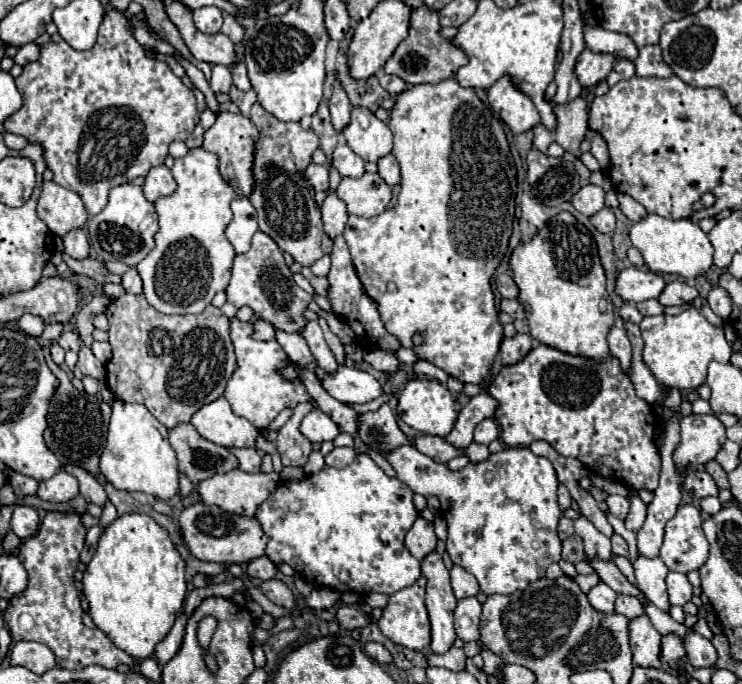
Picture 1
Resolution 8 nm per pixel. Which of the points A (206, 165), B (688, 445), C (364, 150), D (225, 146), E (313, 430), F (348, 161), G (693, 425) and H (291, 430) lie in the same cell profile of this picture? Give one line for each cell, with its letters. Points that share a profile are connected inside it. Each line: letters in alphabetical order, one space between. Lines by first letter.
A
B G
C
D
E
F
H

